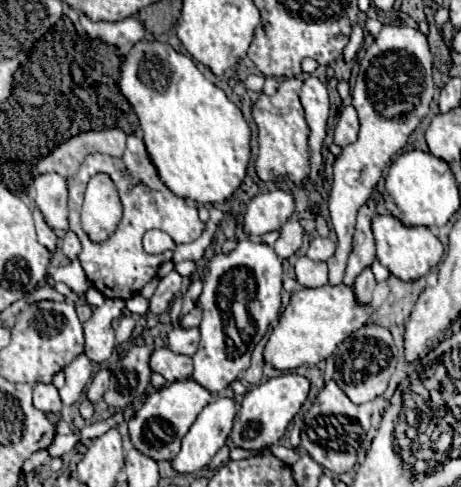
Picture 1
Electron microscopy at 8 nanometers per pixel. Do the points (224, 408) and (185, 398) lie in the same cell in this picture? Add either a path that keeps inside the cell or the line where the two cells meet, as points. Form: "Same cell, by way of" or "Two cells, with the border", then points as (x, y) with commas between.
Two cells, with the border (171, 461), (180, 452), (182, 440), (190, 431), (198, 414), (204, 409), (204, 406), (214, 401), (214, 396)

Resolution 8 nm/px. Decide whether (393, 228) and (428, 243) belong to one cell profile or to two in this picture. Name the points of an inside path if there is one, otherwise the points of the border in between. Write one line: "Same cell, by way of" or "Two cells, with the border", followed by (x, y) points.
Same cell, by way of (412, 245)

